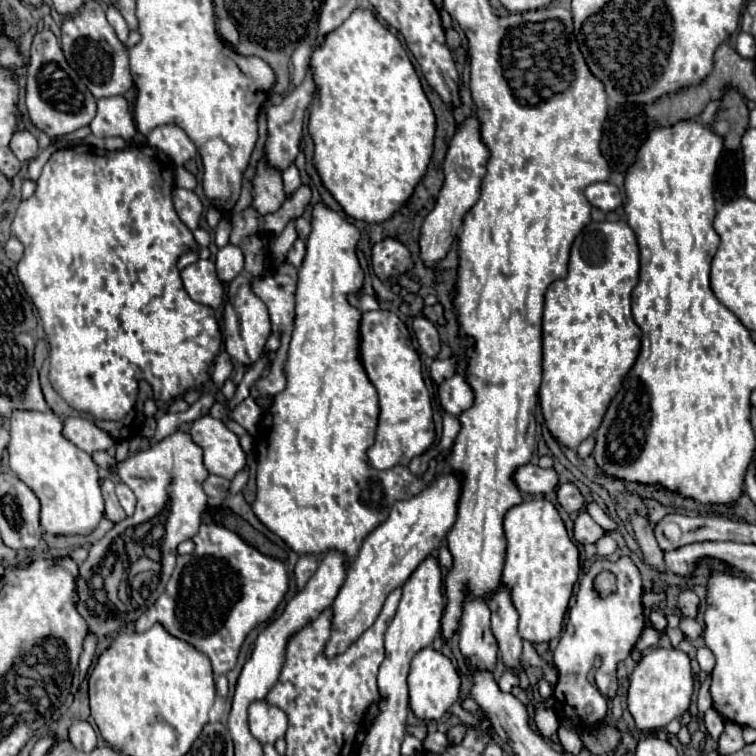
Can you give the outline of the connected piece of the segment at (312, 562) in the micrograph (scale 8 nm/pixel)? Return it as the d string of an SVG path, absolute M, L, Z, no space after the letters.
M304 554L300 556L296 568L294 568L294 578L296 578L296 590L302 590L306 586L306 582L310 580L310 576L316 572L318 568L318 558Z

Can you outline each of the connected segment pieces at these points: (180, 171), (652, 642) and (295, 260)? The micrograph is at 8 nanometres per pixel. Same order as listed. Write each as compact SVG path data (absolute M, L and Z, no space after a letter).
M184 166L176 168L176 186L186 188L186 190L194 190L196 188L196 178L194 174L190 174Z
M653 627L644 629L642 635L635 645L635 649L640 652L644 652L646 649L656 646L659 642L661 634L662 633L660 631Z
M296 240L292 244L292 248L288 250L288 256L286 256L286 262L290 262L294 268L300 268L302 262L304 262L304 256L306 256L306 244L302 240Z

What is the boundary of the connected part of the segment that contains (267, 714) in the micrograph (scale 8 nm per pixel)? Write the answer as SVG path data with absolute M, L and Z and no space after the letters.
M254 702L248 714L250 714L250 732L260 744L274 744L278 738L284 738L288 718L280 708L270 706L268 702Z

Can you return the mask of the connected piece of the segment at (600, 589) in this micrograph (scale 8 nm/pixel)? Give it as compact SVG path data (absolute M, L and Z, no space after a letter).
M600 572L594 580L594 590L598 592L598 596L608 596L616 590L616 576L612 572Z

